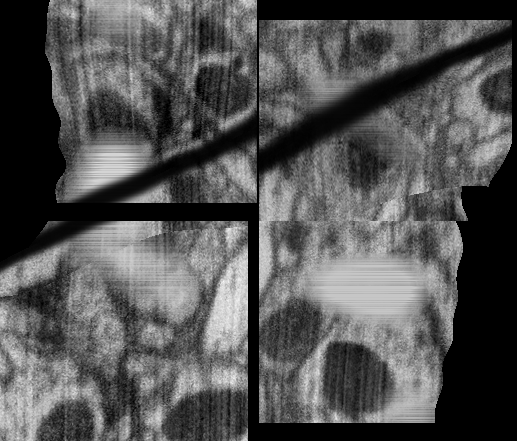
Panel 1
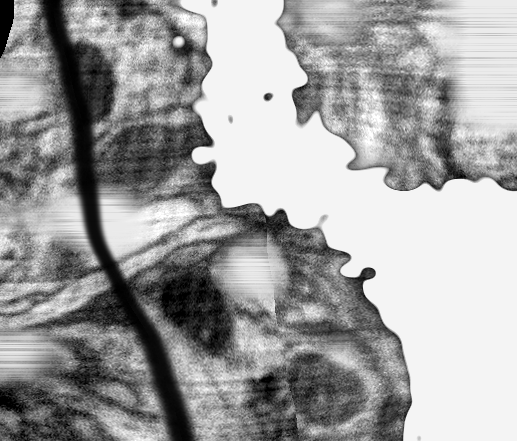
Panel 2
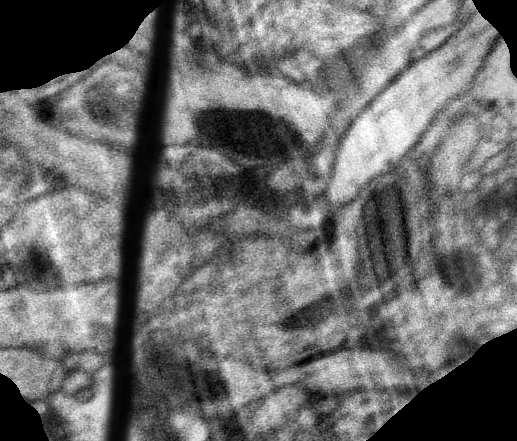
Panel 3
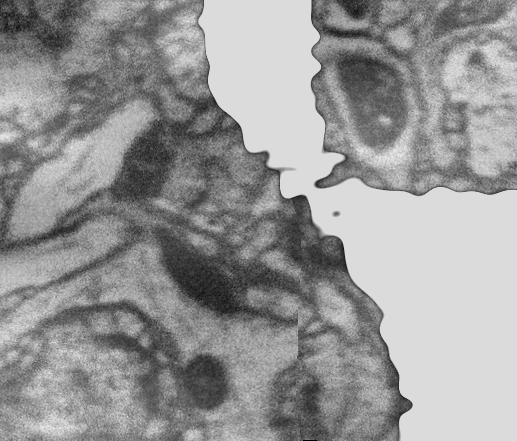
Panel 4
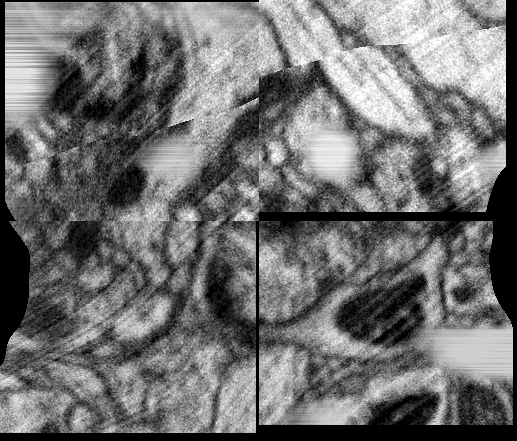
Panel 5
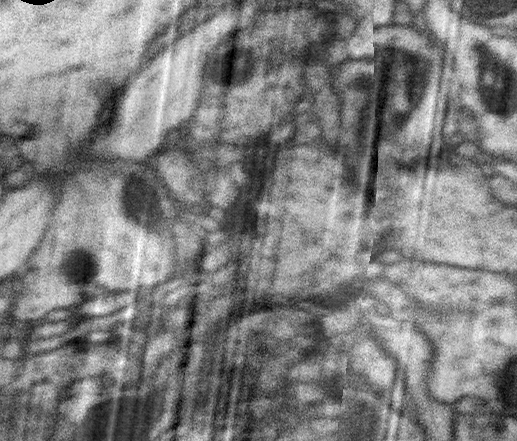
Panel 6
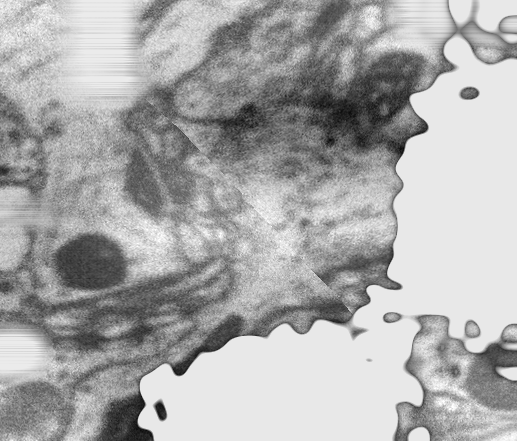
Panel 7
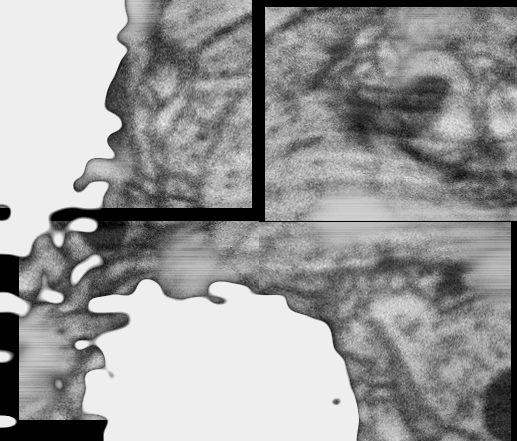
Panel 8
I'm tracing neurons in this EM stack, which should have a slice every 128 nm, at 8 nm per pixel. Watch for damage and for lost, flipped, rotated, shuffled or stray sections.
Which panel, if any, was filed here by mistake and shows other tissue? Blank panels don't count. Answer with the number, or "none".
none

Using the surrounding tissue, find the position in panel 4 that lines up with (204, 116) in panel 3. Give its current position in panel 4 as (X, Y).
(233, 327)

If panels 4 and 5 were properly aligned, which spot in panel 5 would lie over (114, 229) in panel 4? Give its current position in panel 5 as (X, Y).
(253, 61)

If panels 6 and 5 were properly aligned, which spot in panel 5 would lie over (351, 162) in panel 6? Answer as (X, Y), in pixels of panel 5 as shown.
(356, 293)

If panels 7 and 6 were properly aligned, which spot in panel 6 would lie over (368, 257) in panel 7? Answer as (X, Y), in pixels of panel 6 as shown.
(384, 249)

